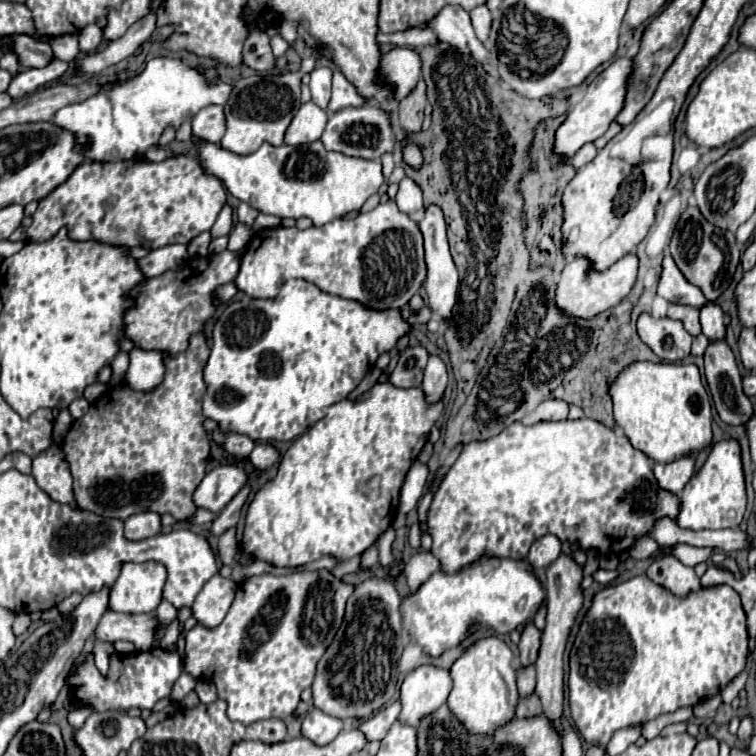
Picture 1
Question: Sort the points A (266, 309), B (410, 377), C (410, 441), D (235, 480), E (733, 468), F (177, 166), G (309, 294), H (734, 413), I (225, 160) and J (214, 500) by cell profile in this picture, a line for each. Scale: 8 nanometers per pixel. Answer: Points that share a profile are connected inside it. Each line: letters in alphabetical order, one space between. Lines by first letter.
A G
B
C
D J
E
F
H
I

